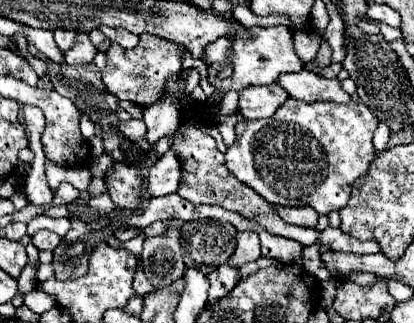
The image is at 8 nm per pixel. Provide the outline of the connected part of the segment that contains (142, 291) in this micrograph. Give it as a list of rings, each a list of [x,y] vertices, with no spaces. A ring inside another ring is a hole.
[[[138,266],[138,270],[136,270],[136,276],[134,276],[134,292],[136,292],[136,296],[138,298],[144,298],[146,294],[150,294],[154,288],[152,288],[152,284],[148,284],[148,280],[146,280],[146,276],[142,274],[142,266]]]

